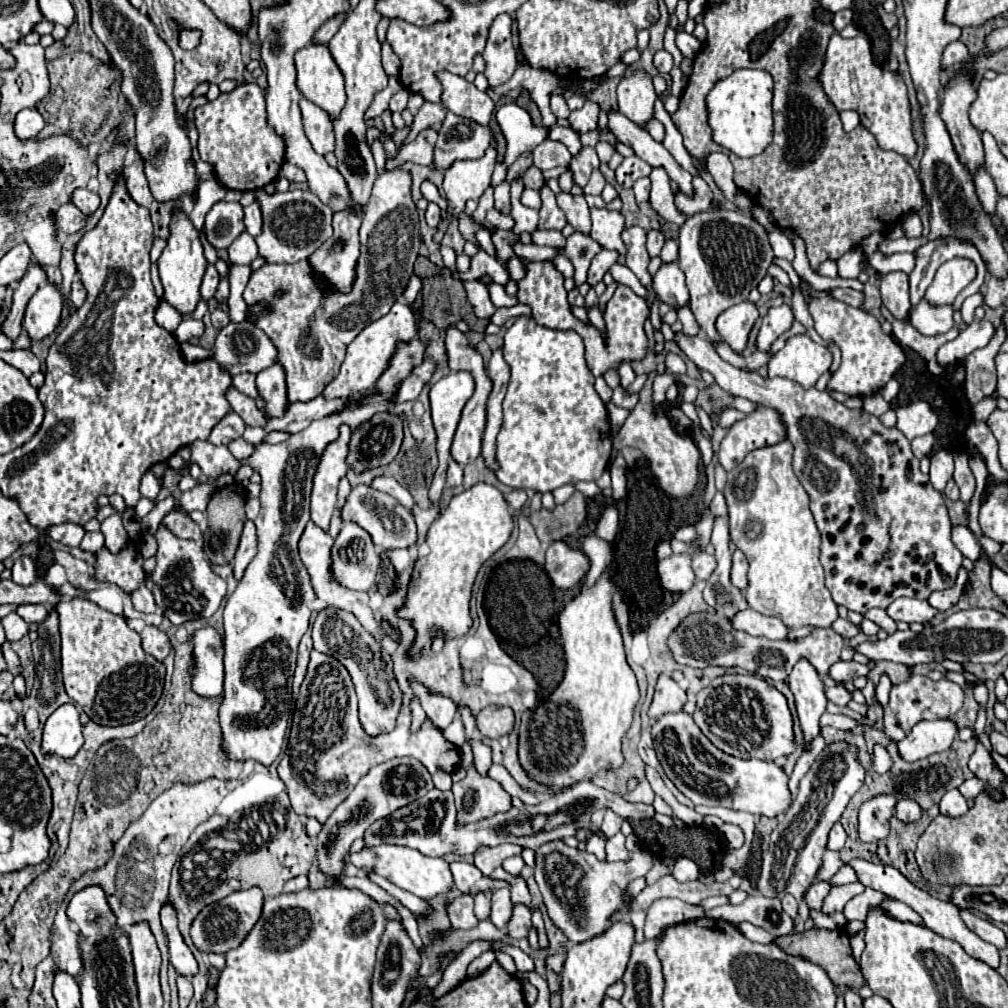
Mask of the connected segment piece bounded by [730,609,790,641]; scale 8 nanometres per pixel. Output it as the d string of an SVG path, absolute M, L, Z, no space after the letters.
M746 609L738 613L734 619L730 619L734 629L746 631L756 637L766 637L766 639L788 639L790 629L778 619L778 617L766 617L754 609Z

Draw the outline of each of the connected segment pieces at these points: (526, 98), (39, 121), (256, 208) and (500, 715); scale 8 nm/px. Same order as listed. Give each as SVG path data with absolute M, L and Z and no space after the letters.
M522 91L520 95L518 95L518 99L512 99L516 105L520 105L520 107L524 107L526 111L532 111L532 117L534 119L540 119L540 111L538 111L538 107L534 105L534 101L530 99L530 95L528 95L528 91Z
M22 109L18 115L16 115L16 135L20 139L30 139L30 137L36 137L44 127L44 119L42 115L36 111L36 109Z
M258 201L244 207L244 223L246 223L246 231L252 237L260 235L260 231L262 231L262 213L260 213L260 203Z
M484 707L476 715L478 731L488 739L498 739L514 729L514 711L510 707Z

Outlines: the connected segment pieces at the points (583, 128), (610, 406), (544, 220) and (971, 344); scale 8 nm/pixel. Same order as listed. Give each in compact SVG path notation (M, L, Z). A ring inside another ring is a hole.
M586 101L582 109L570 113L570 117L568 117L570 129L574 133L578 133L578 135L588 133L588 131L594 131L596 125L598 125L598 111L600 111L600 107L596 103Z
M606 403L606 409L608 409L608 417L610 417L610 425L616 427L616 425L622 425L626 421L626 417L630 415L628 409L622 409L622 407L616 407L614 403Z
M542 187L542 207L540 207L540 223L538 229L564 229L566 215L556 205L556 195L550 191L550 187Z
M972 321L954 341L944 343L938 349L938 363L940 365L954 365L964 361L972 351L986 347L988 341L994 337L996 327L990 321Z

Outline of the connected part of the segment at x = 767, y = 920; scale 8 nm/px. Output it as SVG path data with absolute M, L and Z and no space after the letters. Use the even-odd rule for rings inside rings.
M748 895L744 903L740 905L722 905L706 911L706 917L710 919L722 919L728 923L742 923L750 921L756 927L762 927L764 931L780 937L794 931L792 917L784 913L780 901L774 897L762 897L762 895Z

